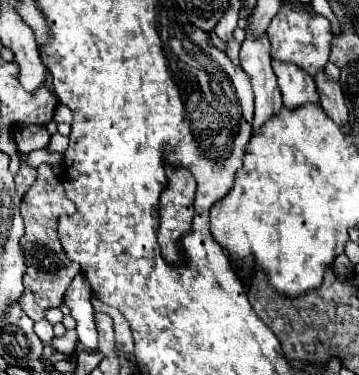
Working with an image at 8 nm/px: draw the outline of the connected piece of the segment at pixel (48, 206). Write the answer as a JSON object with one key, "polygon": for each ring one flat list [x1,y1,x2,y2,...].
{"polygon":[[39,165,37,167,37,181,31,185,31,189,23,195,21,201,21,215,25,221,25,235,21,239,21,245,25,249,25,261,27,271,23,275,25,291,19,299,19,305,33,321,43,321,45,311,51,307,59,307,63,301,63,293,73,281,73,277,79,273,77,263,73,263,59,241,57,235,57,219,61,215,69,215,75,211,73,203,65,199,61,179,53,173,51,165]]}

